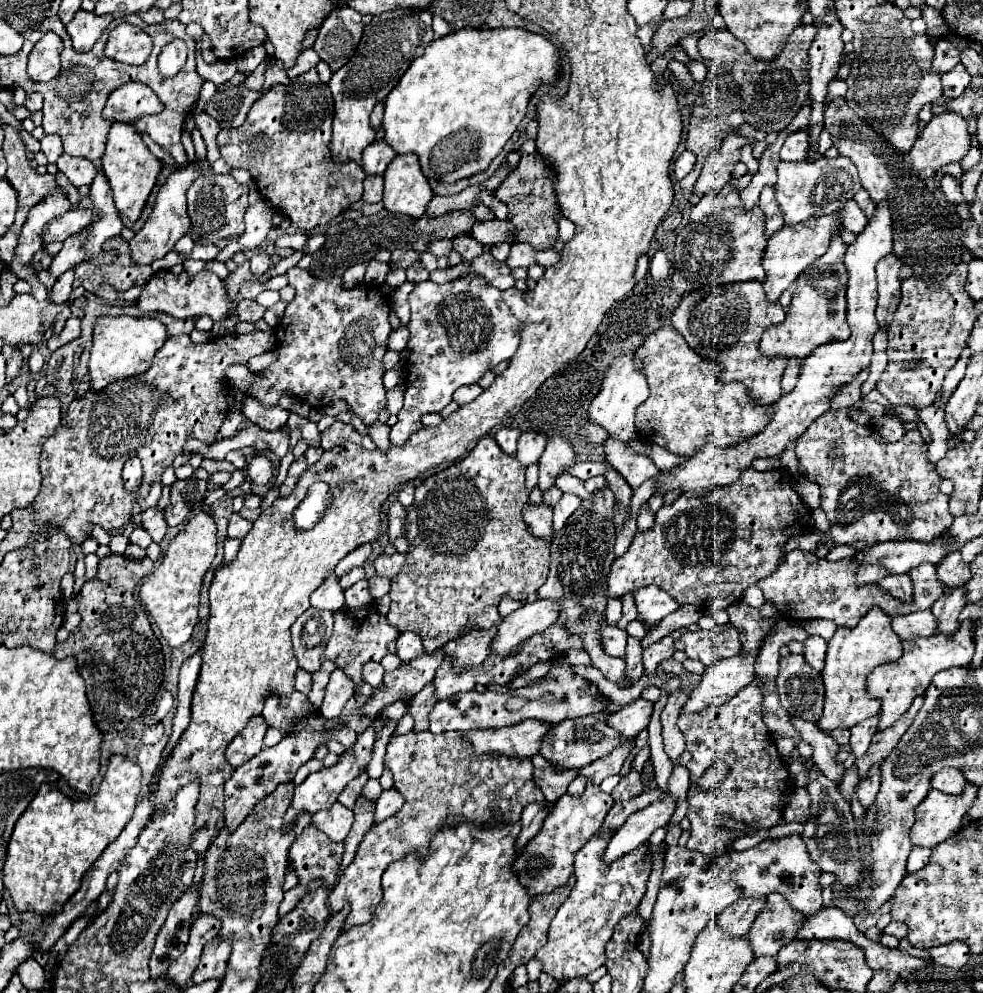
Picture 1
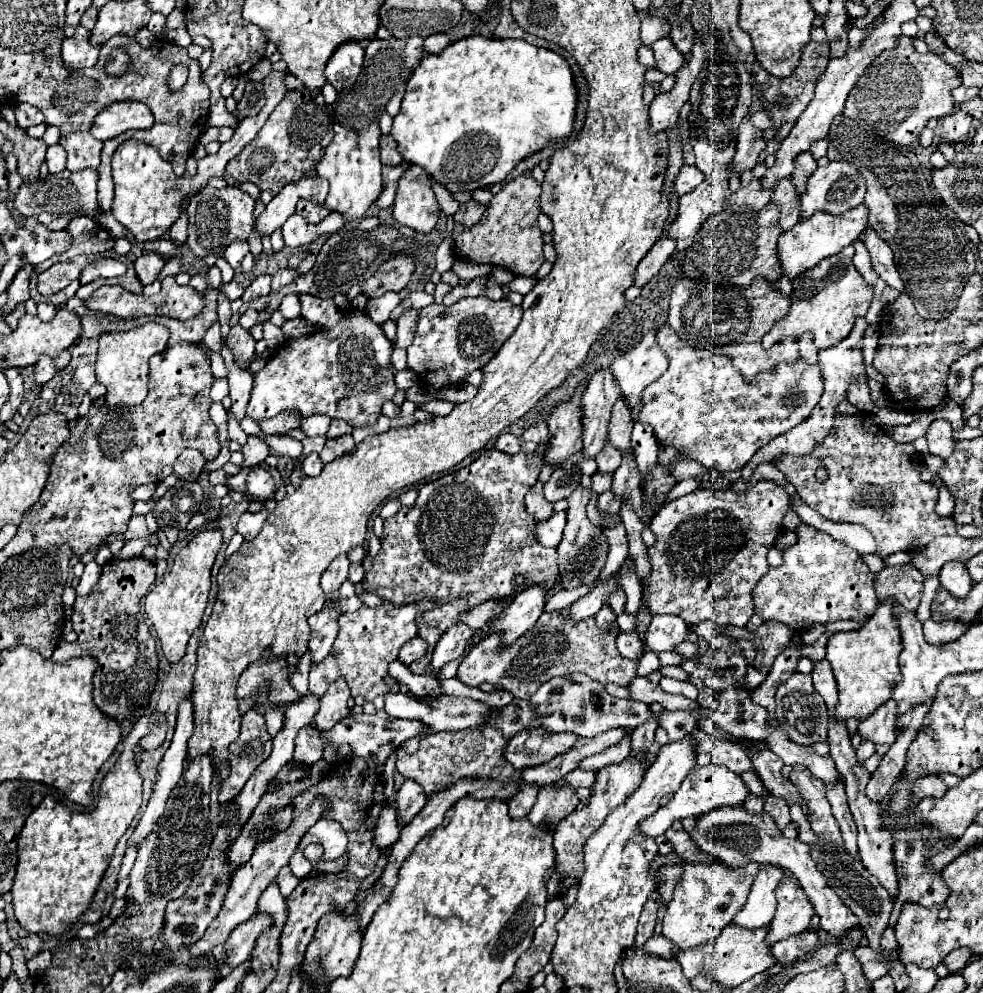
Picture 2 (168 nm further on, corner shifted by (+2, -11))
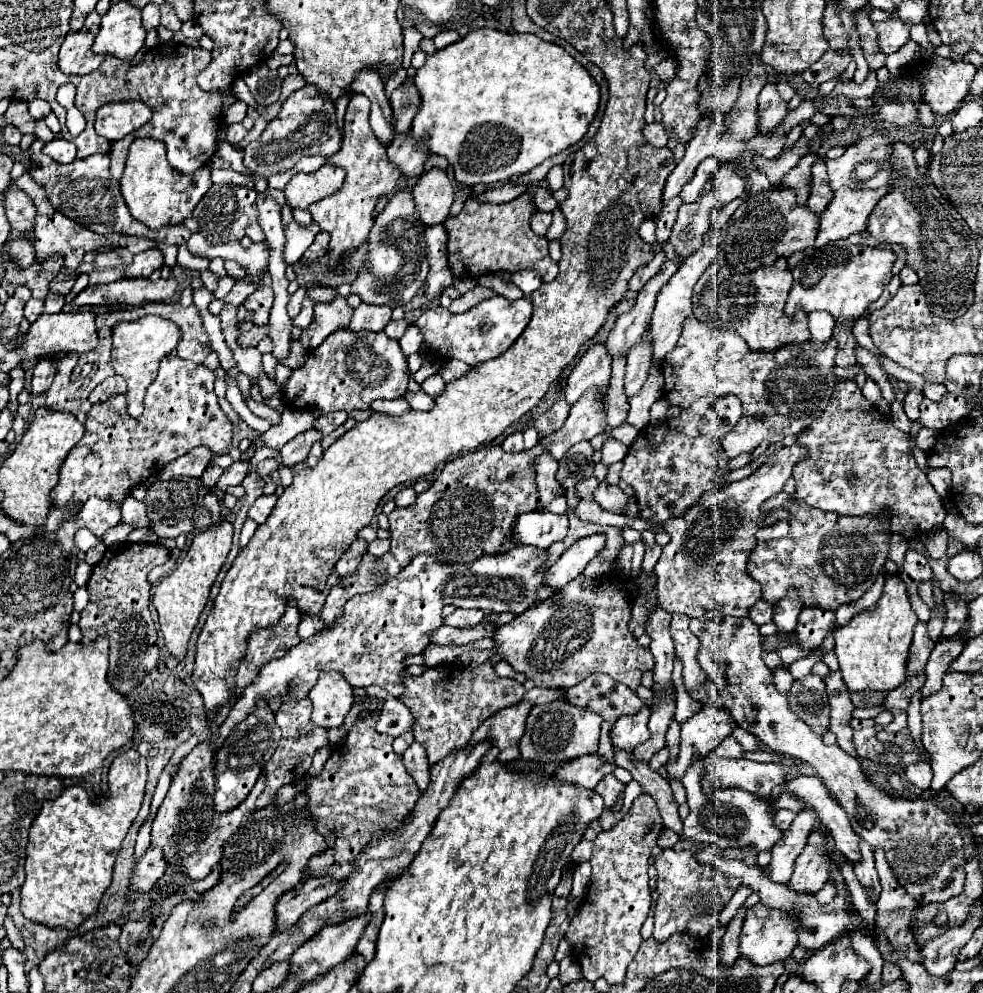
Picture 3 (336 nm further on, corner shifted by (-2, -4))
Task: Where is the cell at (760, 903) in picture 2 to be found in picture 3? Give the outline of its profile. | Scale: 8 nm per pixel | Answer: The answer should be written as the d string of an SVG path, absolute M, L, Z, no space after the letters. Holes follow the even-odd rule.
M803 809L801 813L797 813L791 827L771 849L773 857L769 863L769 871L771 871L769 877L773 881L777 881L777 883L789 881L795 859L801 853L801 849L805 847L805 841L809 837L809 833L815 829L815 825L817 825L817 815L813 813L813 809Z

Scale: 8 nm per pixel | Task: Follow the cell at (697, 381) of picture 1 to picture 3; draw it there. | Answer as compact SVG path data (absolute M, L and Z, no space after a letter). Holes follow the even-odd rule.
M691 315L683 325L683 333L675 349L671 349L661 363L661 373L665 377L665 385L663 385L665 397L669 399L671 405L683 409L703 395L735 393L743 401L743 417L733 429L733 433L727 433L723 437L723 447L729 457L737 457L741 453L753 451L763 441L777 443L783 441L787 435L799 435L815 419L819 419L835 389L835 375L833 375L835 353L837 353L837 341L833 337L827 343L805 341L801 345L779 347L777 351L753 351L749 349L745 339L737 335L733 329L721 329L713 323L699 321L695 315Z

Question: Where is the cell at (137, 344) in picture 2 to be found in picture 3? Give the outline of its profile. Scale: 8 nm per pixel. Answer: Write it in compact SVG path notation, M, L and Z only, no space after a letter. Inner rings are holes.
M147 315L137 321L129 323L117 323L113 327L113 349L111 349L111 363L115 367L115 373L121 375L127 381L127 397L129 397L129 415L139 417L143 413L143 397L149 387L149 383L157 377L157 369L163 357L171 355L177 349L177 343L181 341L181 331L173 321L167 321L163 317Z

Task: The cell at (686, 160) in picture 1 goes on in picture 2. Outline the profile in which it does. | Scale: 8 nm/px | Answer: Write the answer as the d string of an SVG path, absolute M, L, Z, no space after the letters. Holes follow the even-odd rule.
M683 164L681 170L679 170L679 174L677 174L677 178L675 178L675 190L677 190L677 194L681 196L681 194L691 192L695 186L699 186L703 182L703 178L705 176L703 176L703 172L697 166Z

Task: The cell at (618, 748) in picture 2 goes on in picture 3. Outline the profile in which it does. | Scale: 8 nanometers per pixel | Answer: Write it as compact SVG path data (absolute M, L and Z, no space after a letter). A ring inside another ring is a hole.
M645 705L639 709L639 713L619 717L611 729L613 743L623 749L635 749L639 743L647 741L651 735L647 729L649 713L651 713L651 709Z

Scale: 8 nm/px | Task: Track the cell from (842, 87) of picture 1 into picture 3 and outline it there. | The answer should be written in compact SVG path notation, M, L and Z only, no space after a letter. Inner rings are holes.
M897 13L889 21L875 23L875 29L879 33L879 45L885 55L899 51L909 41L909 27L899 21Z

